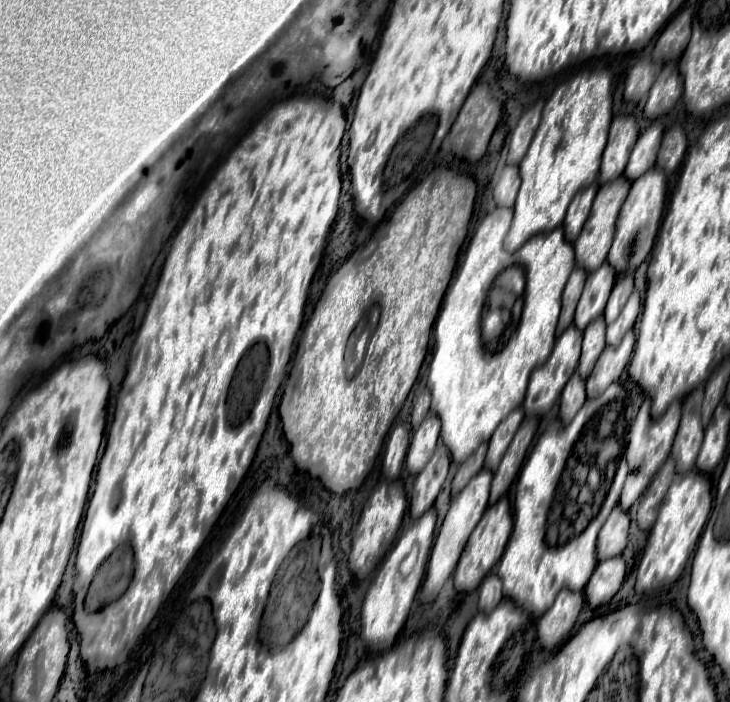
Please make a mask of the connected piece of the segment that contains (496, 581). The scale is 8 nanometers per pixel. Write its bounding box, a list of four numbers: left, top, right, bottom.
[479,573,503,613]

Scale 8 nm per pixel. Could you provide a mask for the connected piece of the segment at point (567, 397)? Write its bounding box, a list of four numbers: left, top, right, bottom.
[559,373,587,427]

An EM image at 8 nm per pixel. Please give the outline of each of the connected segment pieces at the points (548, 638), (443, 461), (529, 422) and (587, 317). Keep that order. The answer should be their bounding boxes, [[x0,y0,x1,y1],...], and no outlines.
[[537,589,585,651],[411,445,449,519],[489,419,537,505],[575,263,615,331]]

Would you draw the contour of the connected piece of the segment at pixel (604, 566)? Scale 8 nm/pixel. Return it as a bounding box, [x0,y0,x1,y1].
[585,557,625,609]

